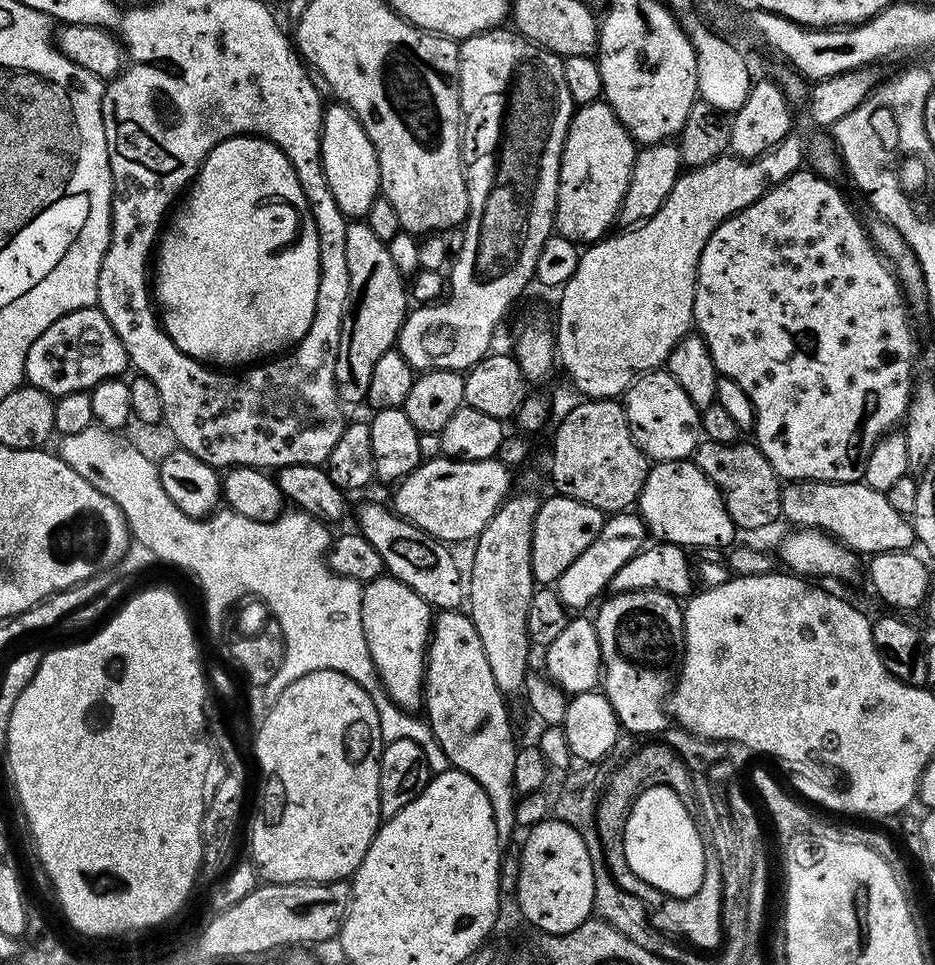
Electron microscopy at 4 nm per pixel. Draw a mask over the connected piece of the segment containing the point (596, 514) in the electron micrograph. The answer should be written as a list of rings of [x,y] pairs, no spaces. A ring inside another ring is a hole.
[[[552,494],[548,501],[545,499],[534,518],[530,546],[530,566],[537,585],[555,585],[563,571],[598,537],[605,519],[605,513],[594,506],[586,506],[586,502],[578,502],[572,496]]]

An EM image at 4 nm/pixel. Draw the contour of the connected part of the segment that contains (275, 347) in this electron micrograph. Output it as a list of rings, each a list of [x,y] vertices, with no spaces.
[[[232,136],[210,150],[183,200],[184,205],[180,209],[177,207],[171,213],[159,237],[158,251],[154,256],[154,296],[158,301],[158,312],[162,317],[164,330],[174,342],[174,346],[178,346],[178,350],[209,366],[248,366],[253,362],[263,361],[273,354],[291,349],[304,337],[306,330],[310,330],[310,322],[314,318],[318,298],[320,259],[318,258],[318,230],[308,209],[302,182],[298,182],[298,174],[290,158],[286,158],[286,154],[278,150],[278,146],[259,136]]]

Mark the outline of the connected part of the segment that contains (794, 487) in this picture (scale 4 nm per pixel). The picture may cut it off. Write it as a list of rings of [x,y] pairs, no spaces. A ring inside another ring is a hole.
[[[797,480],[781,491],[780,511],[783,519],[788,519],[797,529],[815,528],[826,532],[857,554],[903,552],[917,543],[911,519],[898,514],[885,493],[863,482],[839,484],[829,480]]]

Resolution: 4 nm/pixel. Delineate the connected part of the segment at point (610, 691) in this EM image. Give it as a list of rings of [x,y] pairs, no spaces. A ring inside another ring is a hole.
[[[634,590],[609,595],[609,600],[594,615],[596,641],[600,647],[602,665],[602,691],[604,697],[614,706],[621,729],[640,738],[652,738],[655,732],[670,724],[667,702],[672,694],[684,655],[684,610],[681,601],[669,592]]]

